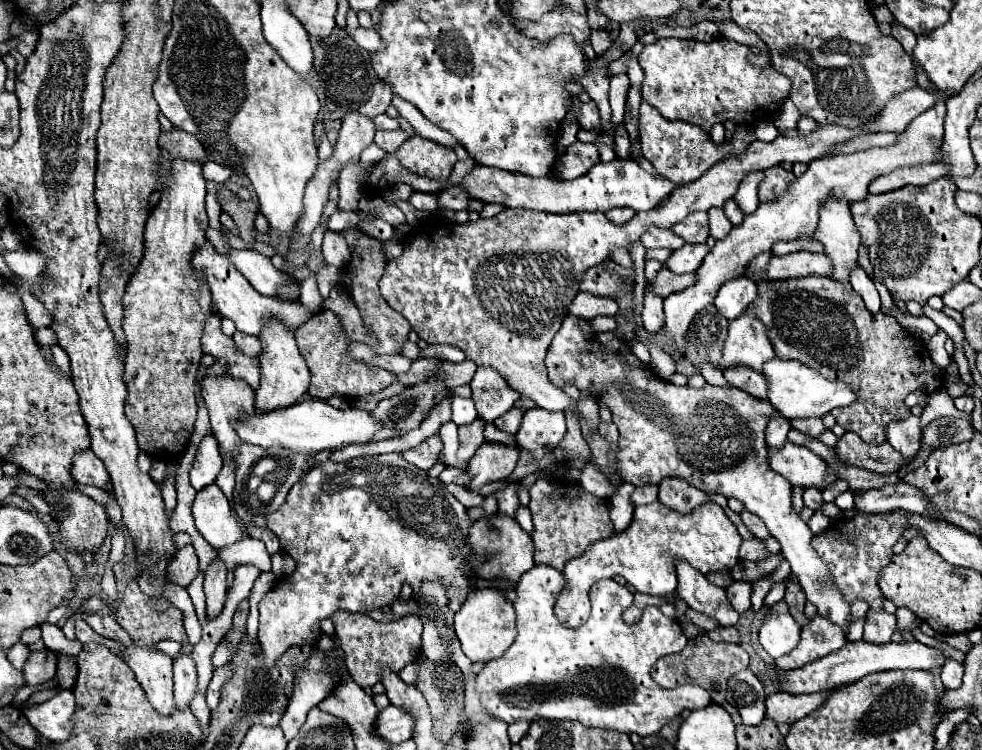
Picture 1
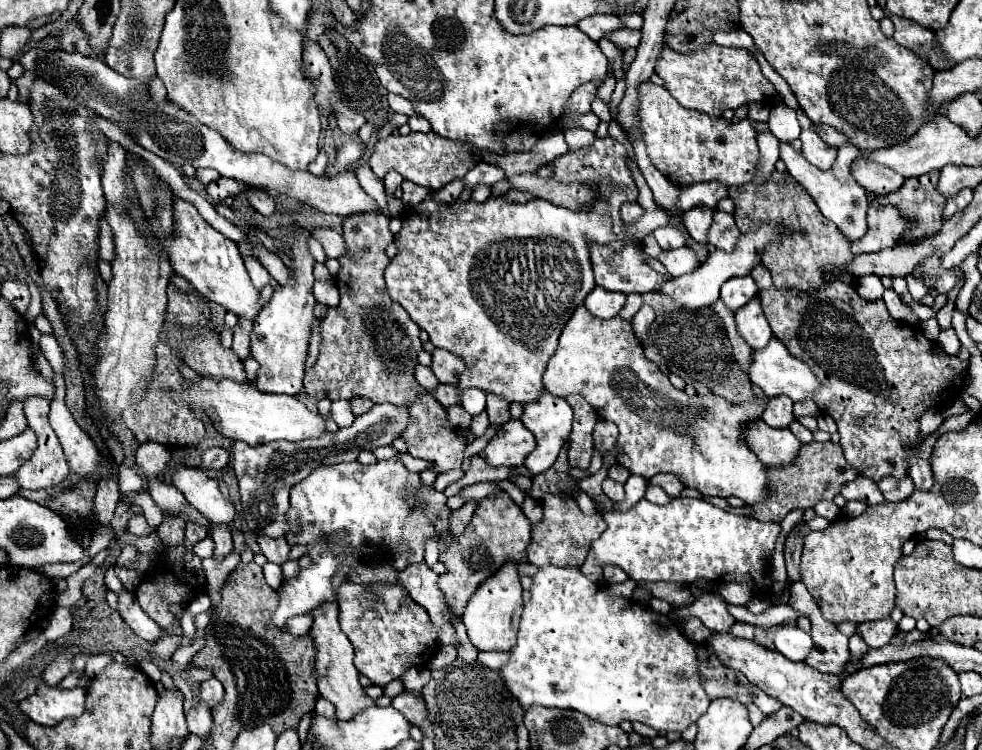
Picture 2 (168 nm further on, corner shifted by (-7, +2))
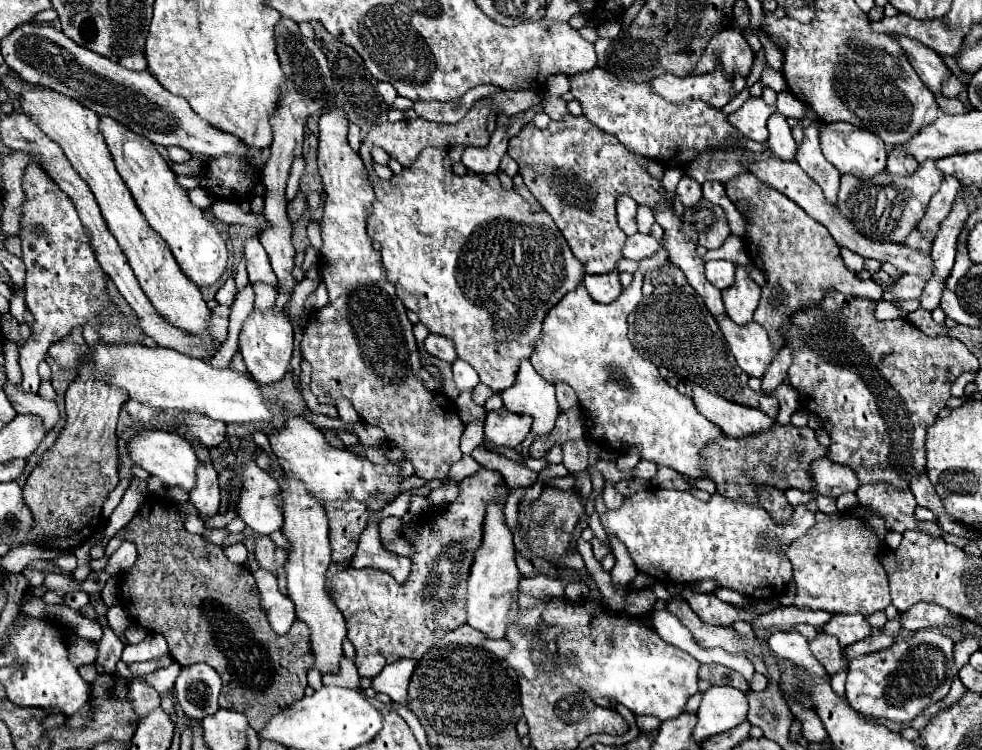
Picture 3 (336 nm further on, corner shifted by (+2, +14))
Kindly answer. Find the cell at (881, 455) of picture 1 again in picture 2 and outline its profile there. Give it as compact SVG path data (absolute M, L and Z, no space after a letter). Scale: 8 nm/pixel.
M810 442L804 444L798 452L798 458L784 466L784 468L766 468L768 476L768 486L770 486L770 496L762 500L756 506L744 504L752 514L752 518L760 522L782 522L784 516L794 510L794 508L814 508L820 500L832 500L838 492L840 486L846 482L852 482L856 478L856 472L848 468L842 448L834 442Z

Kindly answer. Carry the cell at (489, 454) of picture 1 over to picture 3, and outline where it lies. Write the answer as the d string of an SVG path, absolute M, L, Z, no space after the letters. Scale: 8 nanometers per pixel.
M505 408L487 412L485 418L485 438L495 446L515 448L519 446L531 430L531 416L511 414Z

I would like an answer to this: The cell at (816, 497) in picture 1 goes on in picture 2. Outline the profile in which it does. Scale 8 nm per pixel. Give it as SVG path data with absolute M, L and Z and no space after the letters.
M822 500L820 504L814 506L814 512L830 522L834 522L838 516L840 516L840 508L834 504L834 502L828 502L828 500Z

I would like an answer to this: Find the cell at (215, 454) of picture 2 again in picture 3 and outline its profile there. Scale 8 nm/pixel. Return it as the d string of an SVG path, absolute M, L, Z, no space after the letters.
M185 414L183 422L191 430L191 434L197 436L201 440L201 444L207 448L215 448L225 440L225 424L223 422L207 420L207 416L199 416L199 414Z

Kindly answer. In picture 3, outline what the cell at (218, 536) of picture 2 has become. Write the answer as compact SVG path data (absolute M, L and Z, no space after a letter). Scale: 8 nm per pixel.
M199 464L197 486L191 490L189 500L199 512L201 520L209 520L219 512L219 482L213 464Z

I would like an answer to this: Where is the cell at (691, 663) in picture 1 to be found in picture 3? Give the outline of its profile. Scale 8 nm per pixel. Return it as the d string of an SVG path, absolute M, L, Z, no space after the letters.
M701 664L699 668L699 692L709 690L711 686L733 686L741 692L747 692L749 686L743 680L743 676L739 676L739 672L725 668L721 664Z

